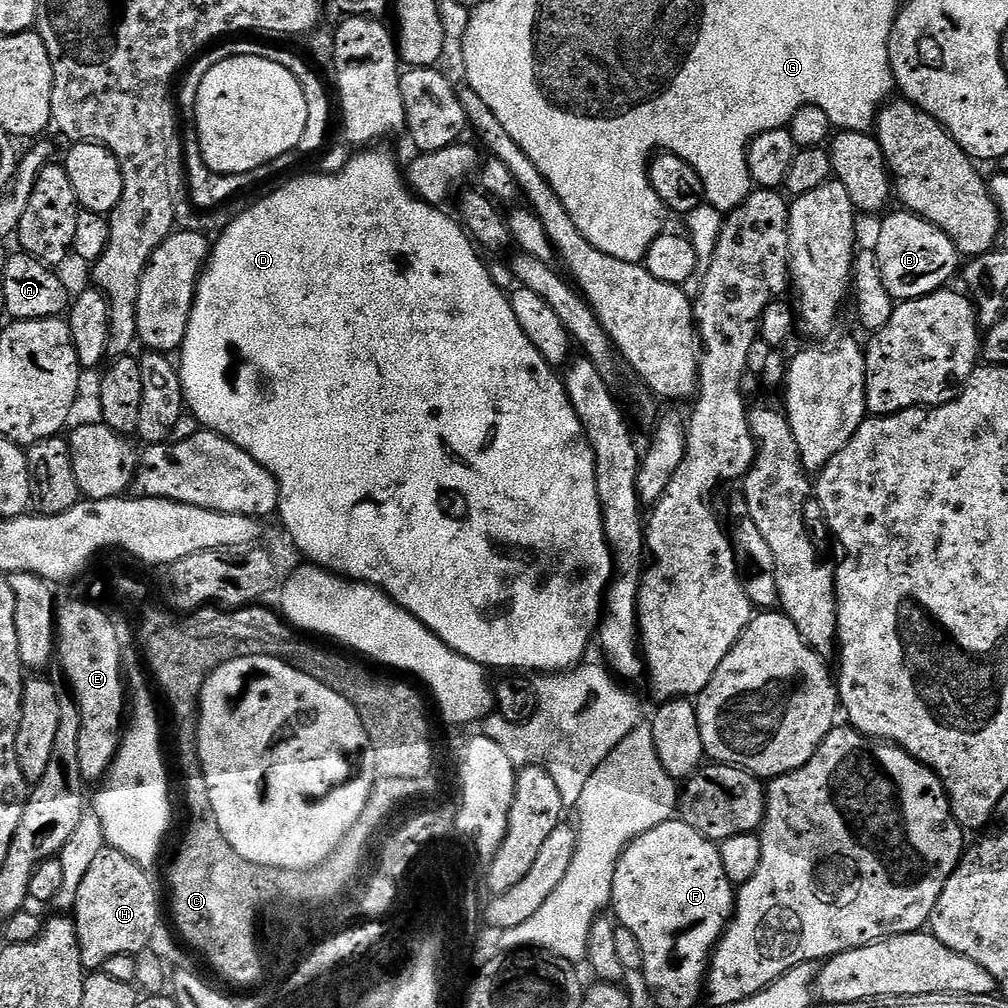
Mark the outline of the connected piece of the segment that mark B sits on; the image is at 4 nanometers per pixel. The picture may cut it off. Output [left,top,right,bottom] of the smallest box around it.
[874,210,962,302]

